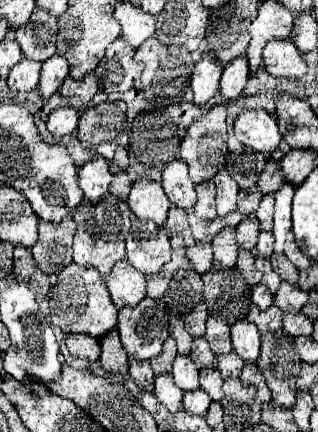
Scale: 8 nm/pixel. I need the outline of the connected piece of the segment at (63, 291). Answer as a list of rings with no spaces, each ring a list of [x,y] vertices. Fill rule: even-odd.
[[[77,263],[67,265],[57,275],[57,281],[53,285],[53,295],[49,299],[49,309],[51,309],[49,321],[55,327],[59,327],[63,333],[79,331],[99,339],[117,325],[117,309],[111,301],[105,279],[99,275],[95,267],[79,267]]]

